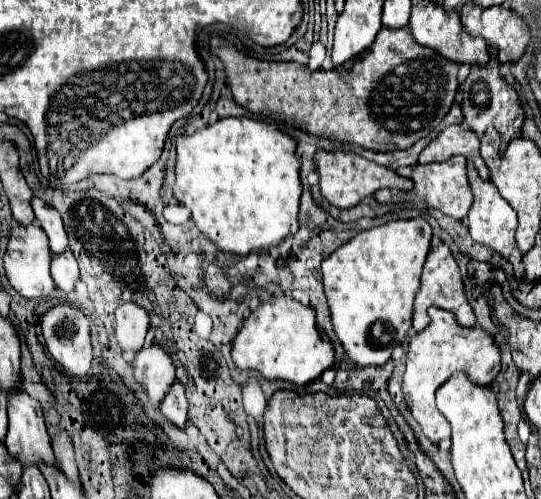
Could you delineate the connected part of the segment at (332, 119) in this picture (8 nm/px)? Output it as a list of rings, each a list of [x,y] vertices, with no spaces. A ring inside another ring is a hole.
[[[381,27],[373,45],[365,49],[365,53],[357,55],[353,61],[331,69],[331,71],[311,71],[299,63],[285,63],[285,61],[265,61],[244,54],[235,49],[231,41],[225,37],[211,37],[211,51],[223,61],[227,83],[233,91],[233,99],[249,109],[255,115],[271,115],[275,121],[293,121],[303,127],[307,133],[339,139],[345,143],[355,143],[365,149],[373,151],[395,151],[395,149],[409,149],[419,139],[427,137],[435,131],[441,119],[449,113],[455,93],[459,89],[457,71],[459,65],[453,61],[445,61],[433,49],[425,49],[413,41],[409,29],[389,29]]]

